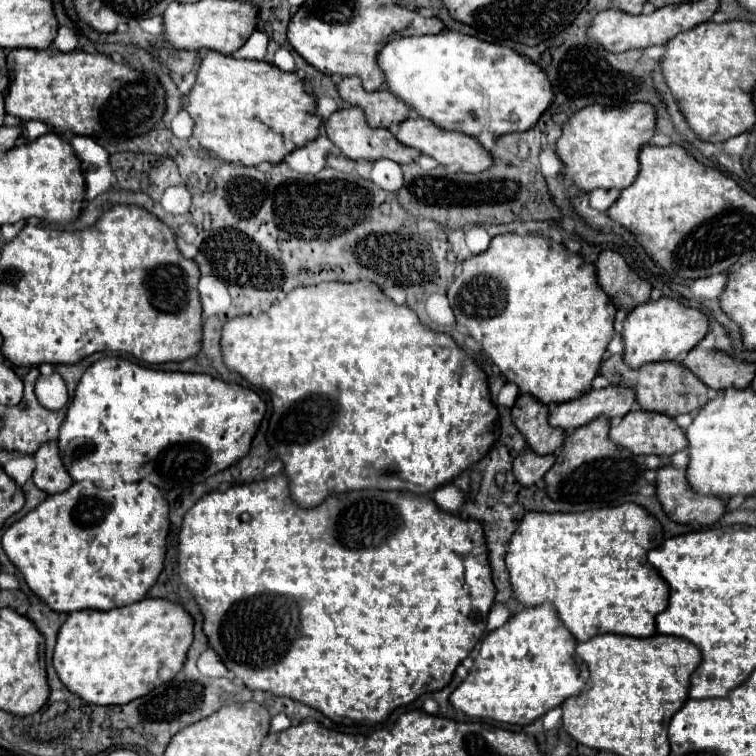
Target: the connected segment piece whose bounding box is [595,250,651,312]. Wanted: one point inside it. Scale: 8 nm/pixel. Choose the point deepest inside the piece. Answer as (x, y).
(625, 289)

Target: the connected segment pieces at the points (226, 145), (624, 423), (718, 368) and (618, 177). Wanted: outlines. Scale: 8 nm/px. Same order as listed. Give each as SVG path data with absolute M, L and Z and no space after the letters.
M209 52L201 58L195 84L183 98L183 110L193 118L193 138L201 148L213 152L225 162L257 166L261 162L281 162L295 148L305 146L319 134L321 120L315 116L315 100L303 88L303 80L293 72L283 72L269 62L259 60L239 60L233 56L223 56L219 52Z
M631 410L627 416L623 416L617 424L611 426L609 438L617 444L627 448L633 454L655 454L655 456L671 456L679 450L687 448L685 432L675 424L673 418L657 414L657 412L645 412L645 410Z
M695 346L681 362L687 370L697 374L705 386L713 390L725 390L725 388L749 388L751 380L755 378L755 366L737 362L731 356L715 350L703 350L701 346Z
M635 102L629 108L611 108L611 110L605 110L601 104L591 104L583 110L579 110L577 114L573 114L573 118L569 118L563 124L563 134L555 144L555 152L557 152L559 160L563 162L561 176L569 178L581 192L587 192L587 194L597 188L623 190L623 188L631 186L631 182L635 180L635 176L639 172L637 154L639 154L641 146L651 140L653 132L655 132L655 110L651 104Z

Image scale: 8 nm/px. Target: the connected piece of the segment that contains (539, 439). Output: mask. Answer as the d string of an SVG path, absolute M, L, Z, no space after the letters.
M521 394L511 408L511 418L535 454L553 454L563 444L565 432L549 426L547 406L533 396Z

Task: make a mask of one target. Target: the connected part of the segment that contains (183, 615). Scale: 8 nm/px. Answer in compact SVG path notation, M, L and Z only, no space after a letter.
M143 598L125 608L113 608L109 612L99 610L77 610L71 612L57 634L53 652L53 668L57 670L63 686L67 686L81 700L97 706L127 704L135 698L149 694L161 684L169 682L185 662L185 654L193 642L193 620L191 616L173 602L161 598Z

